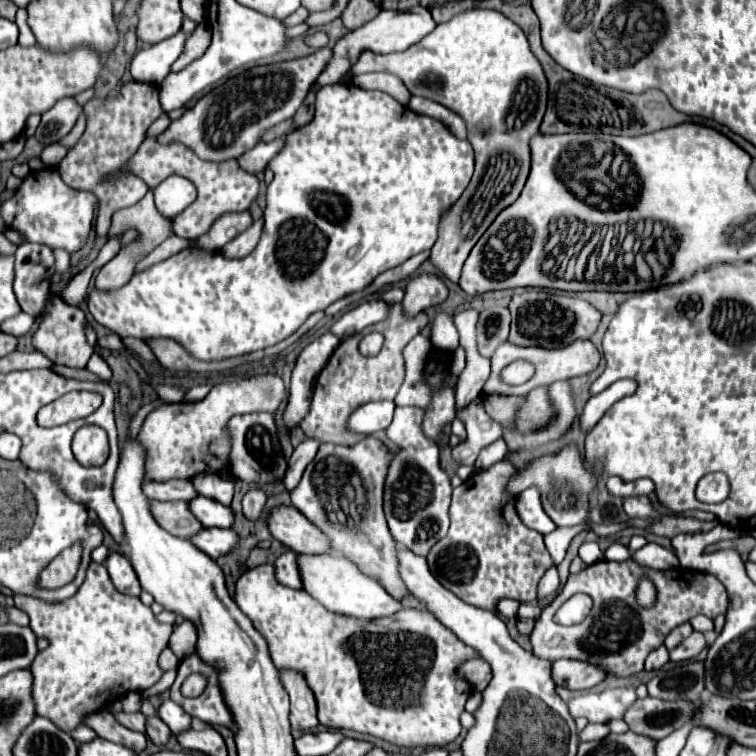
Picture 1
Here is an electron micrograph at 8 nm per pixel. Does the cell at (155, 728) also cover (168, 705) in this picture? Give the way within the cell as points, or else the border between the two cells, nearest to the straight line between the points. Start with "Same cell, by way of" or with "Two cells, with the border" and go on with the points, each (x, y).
Two cells, with the border (158, 715), (166, 723), (166, 726), (170, 728), (170, 730), (172, 731), (172, 736)

